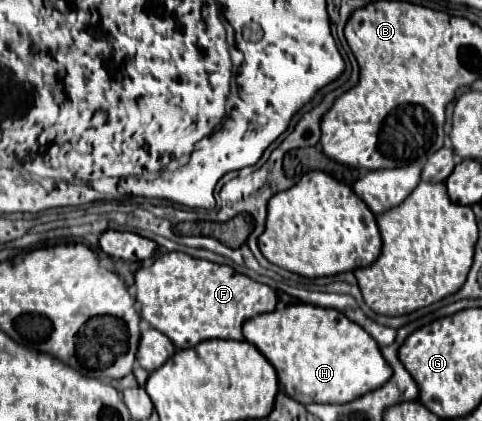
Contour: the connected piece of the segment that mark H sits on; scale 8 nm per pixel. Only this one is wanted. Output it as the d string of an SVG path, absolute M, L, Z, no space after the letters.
M292 304L280 310L274 310L272 314L260 314L256 318L250 318L244 324L244 338L254 344L268 360L274 364L278 372L278 380L290 398L296 402L306 404L346 404L350 400L356 400L372 390L382 388L392 378L392 368L380 354L378 344L366 330L362 330L358 324L350 322L342 312L332 308L318 308L312 304Z

